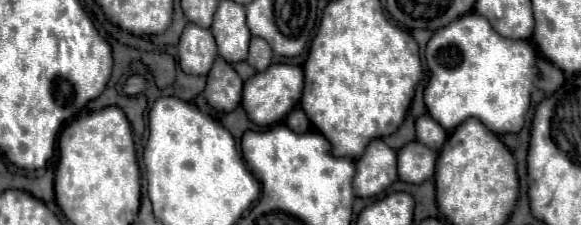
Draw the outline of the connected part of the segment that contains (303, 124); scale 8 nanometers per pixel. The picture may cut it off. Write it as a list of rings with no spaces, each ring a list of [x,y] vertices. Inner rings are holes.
[[[295,107],[295,109],[287,115],[287,125],[289,125],[293,131],[299,131],[299,133],[311,129],[311,123],[309,123],[309,119],[307,119],[307,115],[303,113],[301,107]]]

